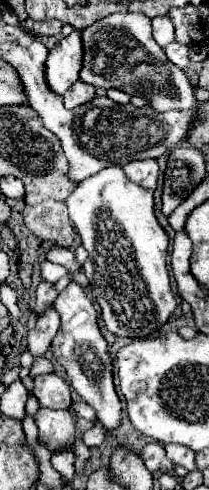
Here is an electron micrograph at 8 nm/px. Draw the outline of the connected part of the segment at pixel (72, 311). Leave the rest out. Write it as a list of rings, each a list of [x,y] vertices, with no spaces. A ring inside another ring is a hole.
[[[69,283],[59,297],[55,299],[55,309],[61,315],[61,327],[51,343],[51,351],[55,359],[65,367],[71,387],[85,399],[93,409],[97,419],[103,423],[107,431],[115,431],[121,425],[121,401],[117,397],[111,373],[111,357],[107,351],[107,341],[103,339],[97,325],[97,311],[85,291],[77,283]]]

